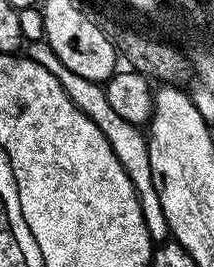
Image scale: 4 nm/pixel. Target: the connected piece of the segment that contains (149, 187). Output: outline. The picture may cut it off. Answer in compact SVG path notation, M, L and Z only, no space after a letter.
M33 43L28 46L28 49L27 56L29 60L47 67L47 71L51 71L51 75L55 75L55 79L59 79L63 91L67 91L67 95L75 103L75 107L79 107L79 111L86 113L95 123L95 127L99 127L99 131L103 131L107 143L111 143L111 151L115 151L123 171L127 171L127 175L135 187L150 237L153 238L154 242L164 242L167 237L165 216L163 215L163 207L159 207L159 195L155 195L155 183L151 179L151 163L149 162L146 134L138 126L127 123L127 119L120 117L111 108L111 103L107 103L104 88L98 82L88 81L83 79L83 75L75 75L75 71L70 71L63 64L63 59L59 59L59 55L55 55L55 51L51 51L49 44Z

